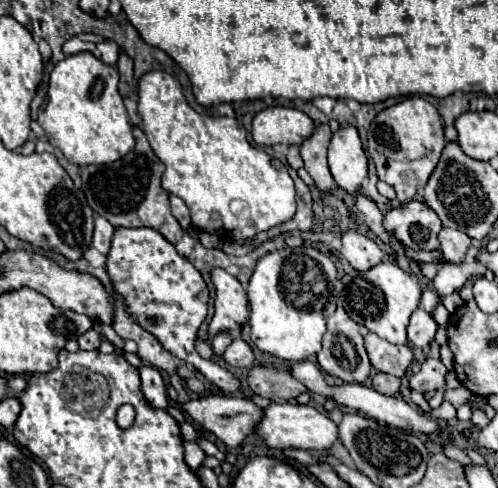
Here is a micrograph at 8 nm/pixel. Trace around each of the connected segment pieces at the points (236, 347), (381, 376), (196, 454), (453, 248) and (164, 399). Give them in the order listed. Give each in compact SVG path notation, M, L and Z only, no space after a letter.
M236 338L226 350L224 354L220 356L226 364L230 366L238 366L238 368L250 368L254 364L254 354L252 354L252 348L242 340L242 338Z
M376 372L374 376L370 376L370 380L372 380L372 386L374 386L376 392L386 394L386 396L394 396L394 394L398 394L400 378L396 378L396 376L392 376L392 374Z
M184 442L184 462L188 464L190 470L198 470L204 462L206 454L202 452L202 448L196 442Z
M442 228L440 230L440 244L446 262L450 264L460 264L466 258L466 250L470 248L472 240L468 234L454 230L454 228Z
M142 366L140 368L140 380L142 380L142 396L144 396L144 400L152 408L166 410L168 408L168 396L166 396L166 386L164 386L160 374L150 366Z

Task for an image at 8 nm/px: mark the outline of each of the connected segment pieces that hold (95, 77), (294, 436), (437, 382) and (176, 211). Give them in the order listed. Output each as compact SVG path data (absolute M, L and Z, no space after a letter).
M92 52L66 56L52 68L38 124L44 128L48 142L56 146L68 162L78 166L110 164L134 148L132 124L118 94L118 72Z
M272 402L264 410L264 418L256 426L256 430L270 448L302 448L302 450L324 452L330 450L332 444L338 440L338 426L328 418L328 414L314 406L302 406L302 404Z
M428 358L428 360L424 360L420 372L410 378L410 388L418 390L422 394L436 392L446 384L446 372L448 370L440 360Z
M170 196L170 208L174 218L180 222L180 226L186 230L190 226L190 210L188 206L178 198L178 196Z

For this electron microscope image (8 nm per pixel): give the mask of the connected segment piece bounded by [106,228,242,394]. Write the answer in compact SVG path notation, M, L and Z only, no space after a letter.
M116 228L106 270L114 290L126 298L128 312L144 330L154 334L174 356L186 364L192 364L210 384L220 388L224 394L240 392L242 384L232 372L212 360L204 360L194 350L198 328L206 318L208 290L200 272L184 256L180 256L160 232L152 228Z

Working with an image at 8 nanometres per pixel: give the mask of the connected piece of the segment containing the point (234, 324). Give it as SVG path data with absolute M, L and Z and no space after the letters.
M222 268L212 270L212 284L216 288L216 302L214 316L208 326L208 336L216 336L220 330L238 334L242 324L248 322L246 290Z

